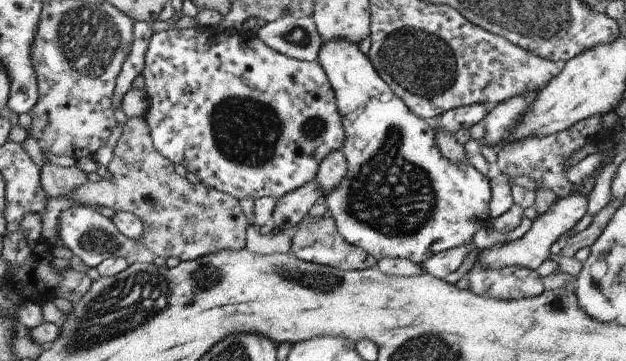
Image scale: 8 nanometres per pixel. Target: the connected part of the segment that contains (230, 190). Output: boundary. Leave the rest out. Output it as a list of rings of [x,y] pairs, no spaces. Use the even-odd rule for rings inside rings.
[[[168,28],[164,32],[152,32],[148,38],[146,52],[144,52],[142,78],[144,80],[144,94],[148,100],[148,109],[143,115],[144,122],[148,126],[153,148],[164,156],[170,163],[181,165],[187,172],[192,172],[199,183],[203,183],[208,188],[214,188],[223,194],[230,194],[236,200],[245,198],[258,199],[269,197],[280,199],[284,194],[299,188],[306,182],[315,181],[316,172],[320,160],[332,152],[342,147],[344,134],[338,110],[335,104],[334,94],[330,84],[326,79],[324,70],[318,65],[317,61],[300,61],[288,58],[271,50],[258,38],[242,31],[228,34],[218,32],[214,36],[204,38],[203,28]]]

